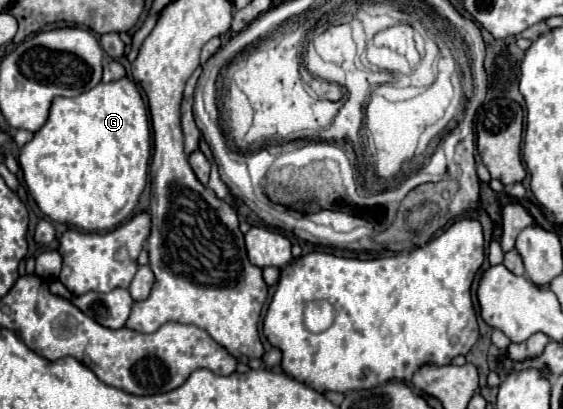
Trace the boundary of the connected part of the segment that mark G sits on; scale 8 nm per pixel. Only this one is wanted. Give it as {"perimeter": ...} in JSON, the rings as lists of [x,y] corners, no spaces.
{"perimeter":[[[127,77],[111,83],[99,83],[79,97],[55,97],[47,123],[35,133],[19,155],[29,193],[39,209],[57,223],[75,225],[85,233],[111,231],[131,217],[147,185],[151,159],[151,131],[147,107],[139,87]]]}

